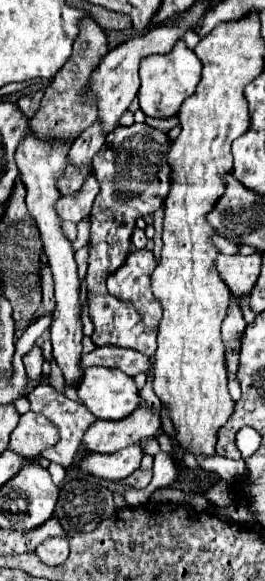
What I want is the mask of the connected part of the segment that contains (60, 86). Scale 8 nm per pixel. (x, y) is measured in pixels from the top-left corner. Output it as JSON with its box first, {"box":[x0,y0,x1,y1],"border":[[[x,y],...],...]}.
{"box":[30,18,108,146],"border":[[[82,18],[80,20],[80,32],[78,32],[78,38],[74,40],[74,50],[72,50],[70,60],[52,78],[50,86],[44,92],[44,98],[42,98],[42,104],[40,104],[38,112],[30,118],[30,130],[34,132],[34,136],[40,142],[46,142],[46,144],[52,144],[52,146],[54,144],[68,146],[68,144],[74,142],[74,138],[78,138],[78,134],[82,134],[82,130],[92,126],[98,119],[96,102],[80,102],[78,94],[88,84],[90,72],[100,62],[98,58],[102,58],[106,52],[108,52],[106,32],[92,18]]]}

